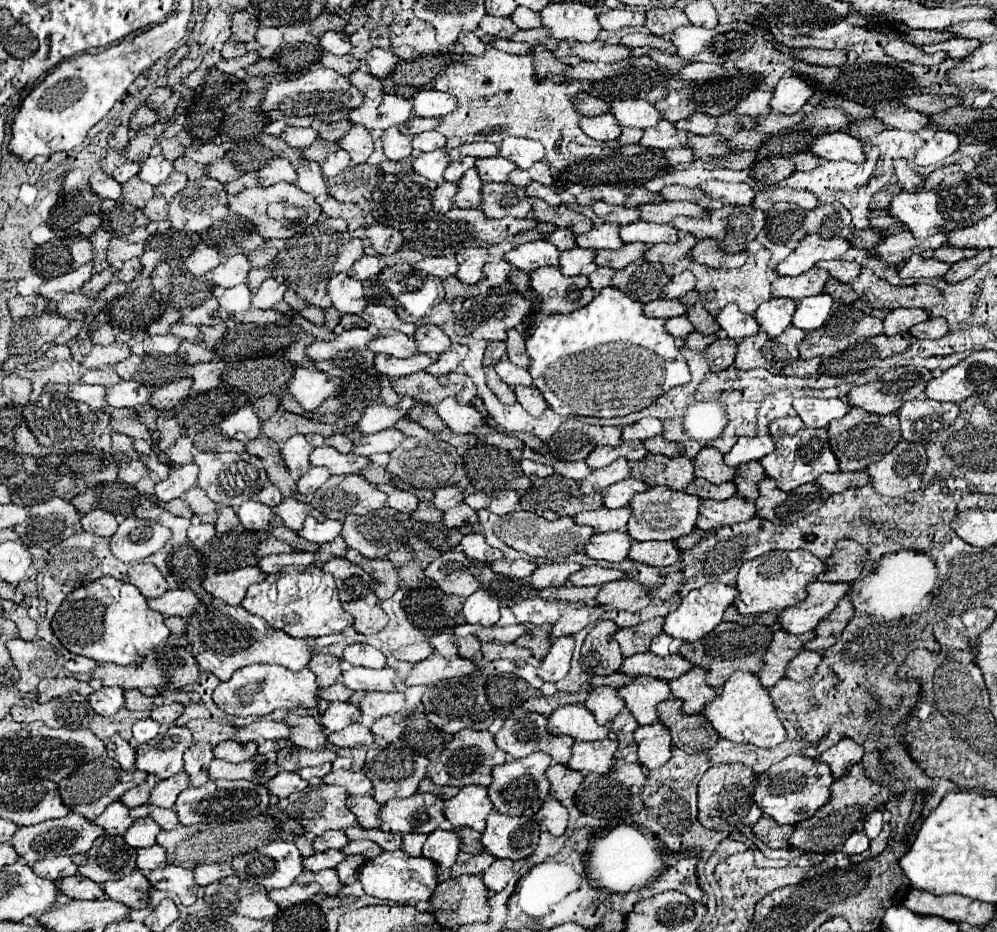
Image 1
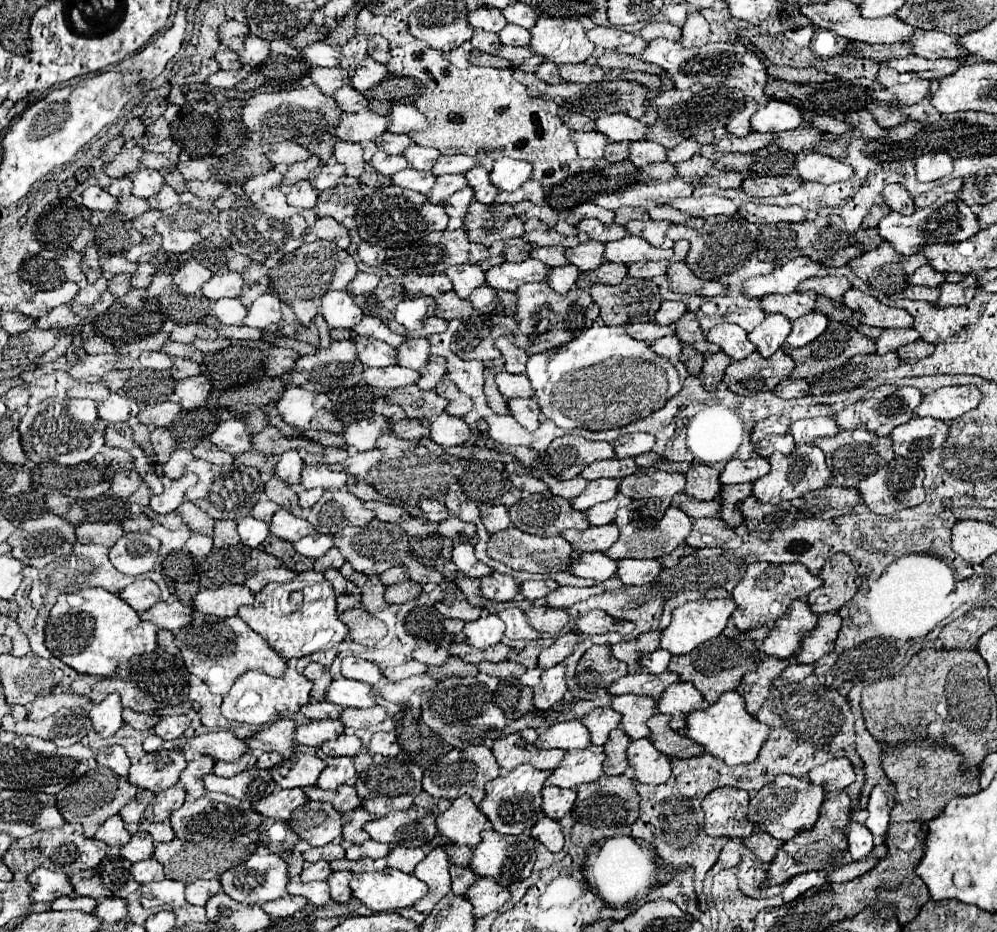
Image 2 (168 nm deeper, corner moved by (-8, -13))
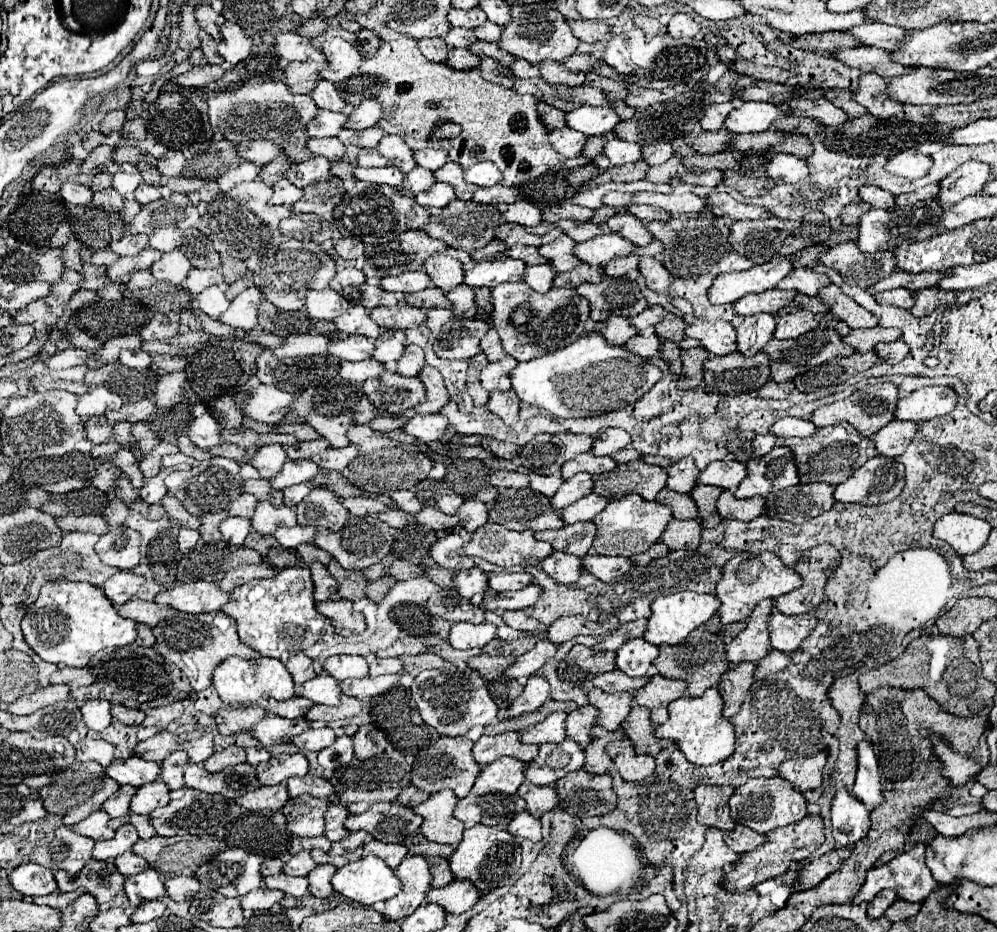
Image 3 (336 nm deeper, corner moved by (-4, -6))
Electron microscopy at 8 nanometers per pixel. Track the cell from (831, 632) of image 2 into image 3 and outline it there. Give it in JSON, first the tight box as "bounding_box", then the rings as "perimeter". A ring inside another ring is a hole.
{"bounding_box":[767,612,817,654],"perimeter":[[[771,612],[767,620],[769,628],[769,644],[779,650],[791,654],[799,648],[799,644],[809,636],[809,632],[817,626],[815,614],[799,614],[799,616],[785,616],[781,612]]]}

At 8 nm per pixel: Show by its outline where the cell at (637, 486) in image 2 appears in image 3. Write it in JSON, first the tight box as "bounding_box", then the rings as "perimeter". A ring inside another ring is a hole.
{"bounding_box":[593,460,667,500],"perimeter":[[[643,460],[617,464],[613,472],[595,478],[593,490],[605,498],[623,498],[627,494],[639,494],[645,500],[655,500],[657,492],[665,488],[667,472],[659,466],[649,466]]]}

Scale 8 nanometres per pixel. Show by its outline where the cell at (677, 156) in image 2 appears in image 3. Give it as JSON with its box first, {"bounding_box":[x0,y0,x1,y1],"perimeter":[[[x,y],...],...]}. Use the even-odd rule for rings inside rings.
{"bounding_box":[643,144,673,166],"perimeter":[[[655,144],[655,146],[643,146],[643,160],[649,164],[649,166],[657,166],[657,164],[663,164],[671,158],[673,150],[671,150],[671,144]]]}

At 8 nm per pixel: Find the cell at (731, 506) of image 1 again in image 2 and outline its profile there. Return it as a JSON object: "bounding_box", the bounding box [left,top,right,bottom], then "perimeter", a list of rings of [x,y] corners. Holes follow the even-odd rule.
{"bounding_box":[687,517,741,549],"perimeter":[[[703,517],[693,521],[693,531],[687,537],[687,545],[701,549],[701,547],[727,547],[735,549],[741,545],[741,537],[735,533],[733,527],[727,527],[721,517]]]}

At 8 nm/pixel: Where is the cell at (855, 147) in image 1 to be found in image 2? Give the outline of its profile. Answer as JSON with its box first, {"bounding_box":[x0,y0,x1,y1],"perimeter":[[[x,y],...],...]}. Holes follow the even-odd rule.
{"bounding_box":[795,153,855,183],"perimeter":[[[809,153],[799,157],[795,163],[795,171],[803,181],[819,181],[819,183],[837,183],[847,181],[855,175],[855,169],[831,155]]]}

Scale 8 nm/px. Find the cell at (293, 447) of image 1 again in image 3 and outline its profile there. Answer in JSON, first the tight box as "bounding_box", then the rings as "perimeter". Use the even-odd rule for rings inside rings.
{"bounding_box":[249,444,287,480],"perimeter":[[[271,444],[271,446],[259,448],[257,454],[251,458],[249,464],[259,470],[261,478],[269,480],[269,478],[273,478],[281,470],[281,466],[285,464],[285,460],[287,460],[285,450],[279,444]]]}

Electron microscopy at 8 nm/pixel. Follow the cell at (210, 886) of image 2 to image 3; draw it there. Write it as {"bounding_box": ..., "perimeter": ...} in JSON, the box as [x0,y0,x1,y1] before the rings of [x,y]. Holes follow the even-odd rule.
{"bounding_box":[165,876,201,902],"perimeter":[[[173,876],[165,880],[165,888],[167,888],[167,896],[173,898],[175,902],[183,902],[183,900],[191,900],[201,884],[197,882],[195,876]]]}

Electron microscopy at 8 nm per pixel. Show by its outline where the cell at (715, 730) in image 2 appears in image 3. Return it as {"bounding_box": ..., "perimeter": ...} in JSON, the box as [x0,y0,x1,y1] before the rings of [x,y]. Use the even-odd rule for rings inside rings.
{"bounding_box":[655,688,735,766],"perimeter":[[[717,688],[707,690],[699,698],[683,696],[669,704],[669,718],[665,724],[655,726],[655,736],[673,740],[677,748],[685,754],[687,762],[691,764],[697,766],[717,764],[727,756],[731,756],[735,750],[735,732],[731,722],[721,716],[721,708],[723,708],[723,698],[717,692]]]}

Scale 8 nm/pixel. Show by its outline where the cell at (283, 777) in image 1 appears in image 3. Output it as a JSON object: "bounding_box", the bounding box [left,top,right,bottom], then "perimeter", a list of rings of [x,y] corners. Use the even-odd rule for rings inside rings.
{"bounding_box":[235,784,289,810],"perimeter":[[[285,784],[279,786],[261,786],[245,796],[237,798],[235,802],[245,810],[281,810],[289,800]]]}

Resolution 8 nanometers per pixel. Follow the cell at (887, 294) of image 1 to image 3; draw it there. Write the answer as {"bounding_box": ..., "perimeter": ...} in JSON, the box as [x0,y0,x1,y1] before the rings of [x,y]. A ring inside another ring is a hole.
{"bounding_box":[819,284,877,328],"perimeter":[[[829,284],[819,290],[819,298],[823,304],[829,306],[829,314],[841,322],[845,322],[849,328],[873,328],[877,326],[877,318],[861,308],[857,302],[853,302],[849,296],[841,292],[839,286]]]}

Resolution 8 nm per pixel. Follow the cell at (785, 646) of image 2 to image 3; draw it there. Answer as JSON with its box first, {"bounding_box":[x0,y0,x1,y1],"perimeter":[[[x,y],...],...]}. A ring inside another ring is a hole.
{"bounding_box":[727,600,773,664],"perimeter":[[[761,600],[749,620],[747,628],[739,632],[729,644],[727,644],[727,660],[731,664],[739,662],[759,662],[769,650],[769,632],[767,632],[767,618],[773,610],[773,600]]]}

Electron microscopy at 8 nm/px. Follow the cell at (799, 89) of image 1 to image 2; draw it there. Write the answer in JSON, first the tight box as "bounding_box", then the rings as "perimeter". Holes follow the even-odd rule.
{"bounding_box":[751,99,803,131],"perimeter":[[[771,99],[751,117],[753,131],[787,131],[803,123],[803,111],[793,103]]]}

